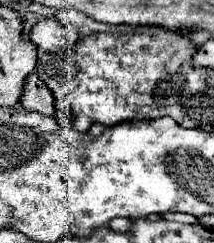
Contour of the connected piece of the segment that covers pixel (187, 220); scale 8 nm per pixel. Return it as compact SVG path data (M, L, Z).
M167 212L165 214L165 218L167 218L168 221L173 221L173 222L179 222L183 224L198 224L198 218L191 215L191 214L184 214L184 213L179 213L179 212Z

